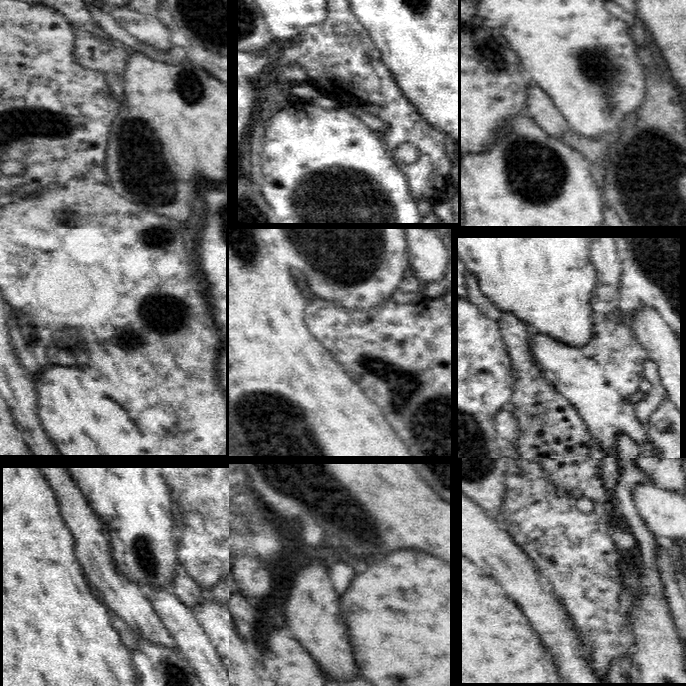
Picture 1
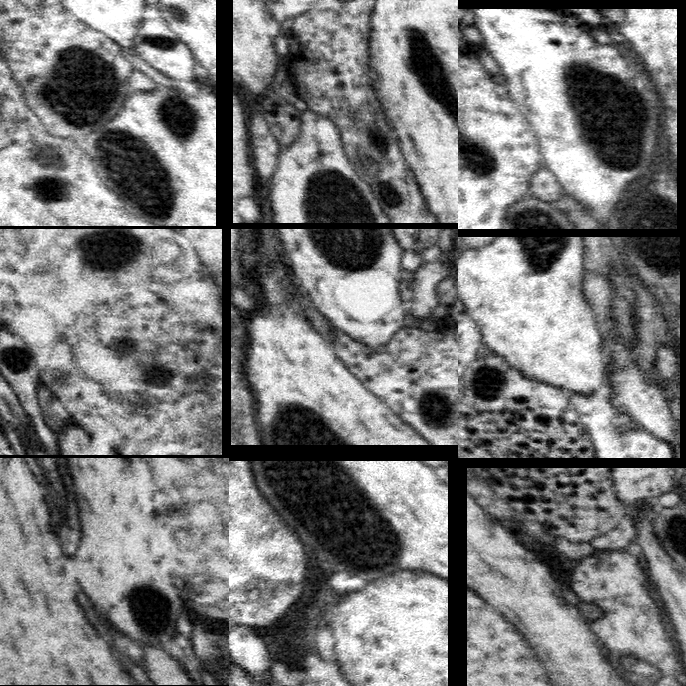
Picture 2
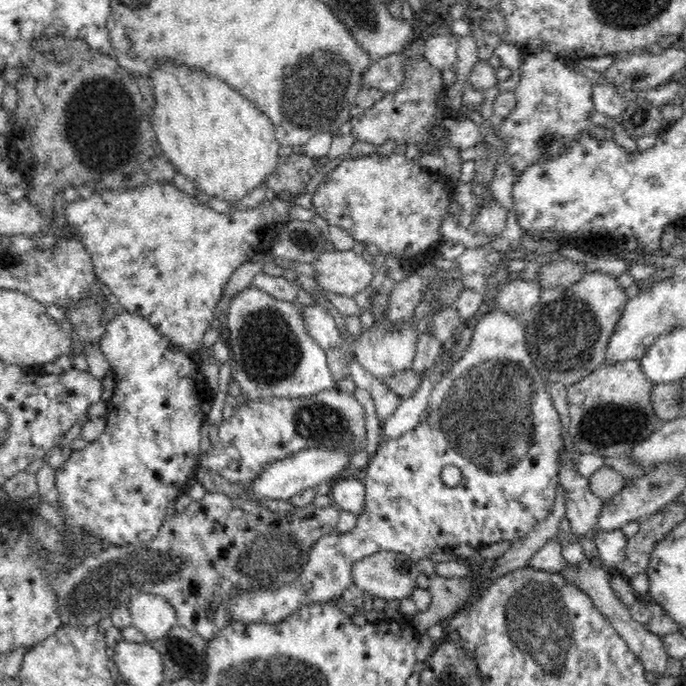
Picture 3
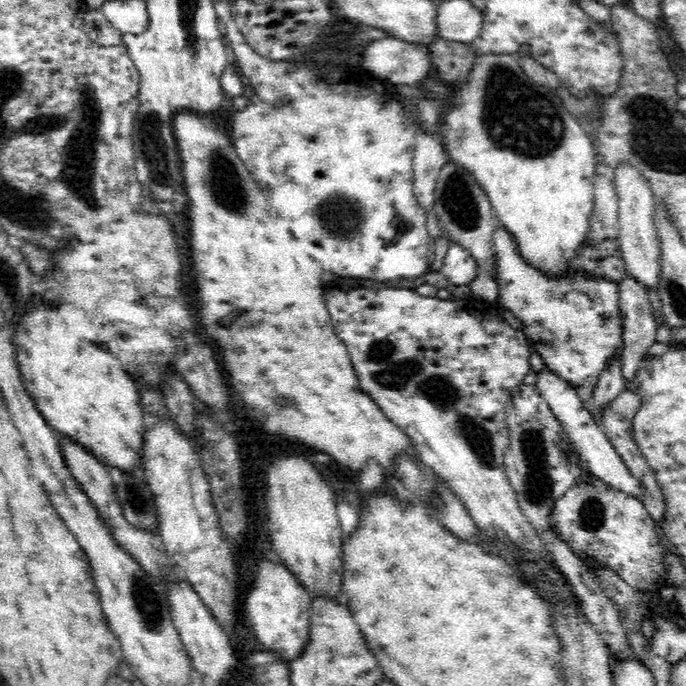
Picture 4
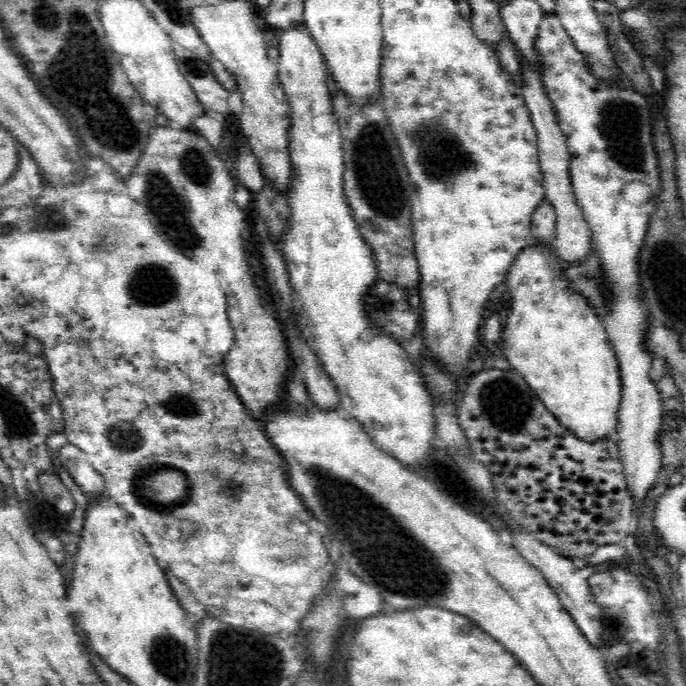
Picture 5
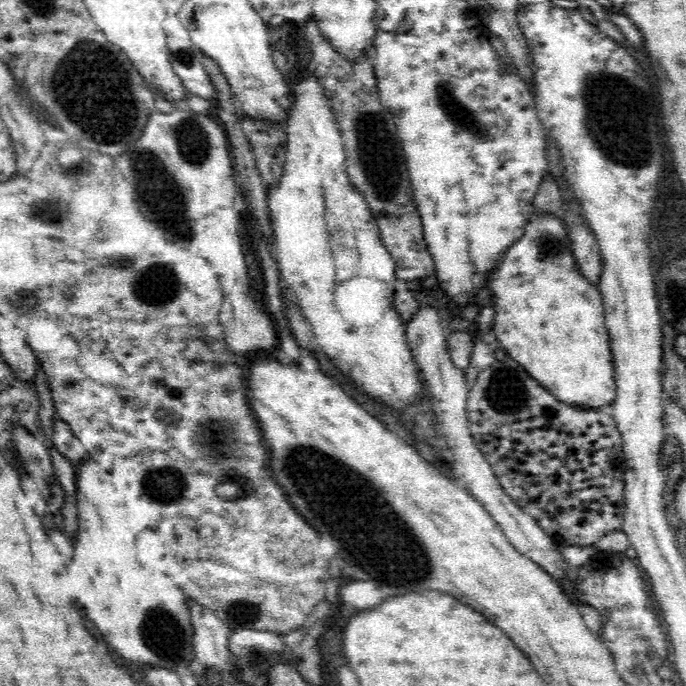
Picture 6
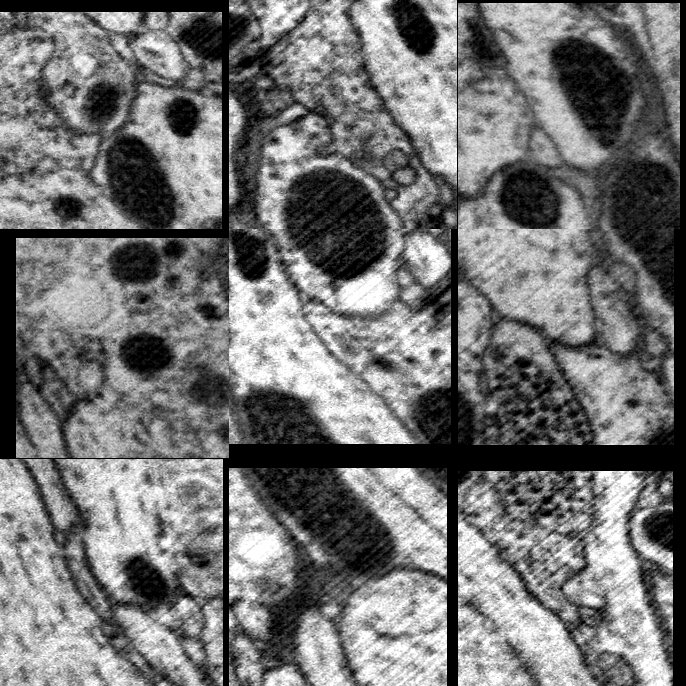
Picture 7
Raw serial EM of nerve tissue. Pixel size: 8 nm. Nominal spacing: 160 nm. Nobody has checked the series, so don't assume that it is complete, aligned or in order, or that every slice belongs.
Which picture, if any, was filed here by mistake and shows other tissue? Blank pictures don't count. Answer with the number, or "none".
3

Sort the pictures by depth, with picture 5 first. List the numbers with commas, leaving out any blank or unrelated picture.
5, 6, 2, 7, 1, 4

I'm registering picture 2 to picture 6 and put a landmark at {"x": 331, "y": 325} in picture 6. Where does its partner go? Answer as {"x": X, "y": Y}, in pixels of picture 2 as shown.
{"x": 333, "y": 312}

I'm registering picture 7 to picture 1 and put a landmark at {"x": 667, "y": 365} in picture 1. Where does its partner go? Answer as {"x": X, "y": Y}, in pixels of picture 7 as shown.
{"x": 662, "y": 343}

